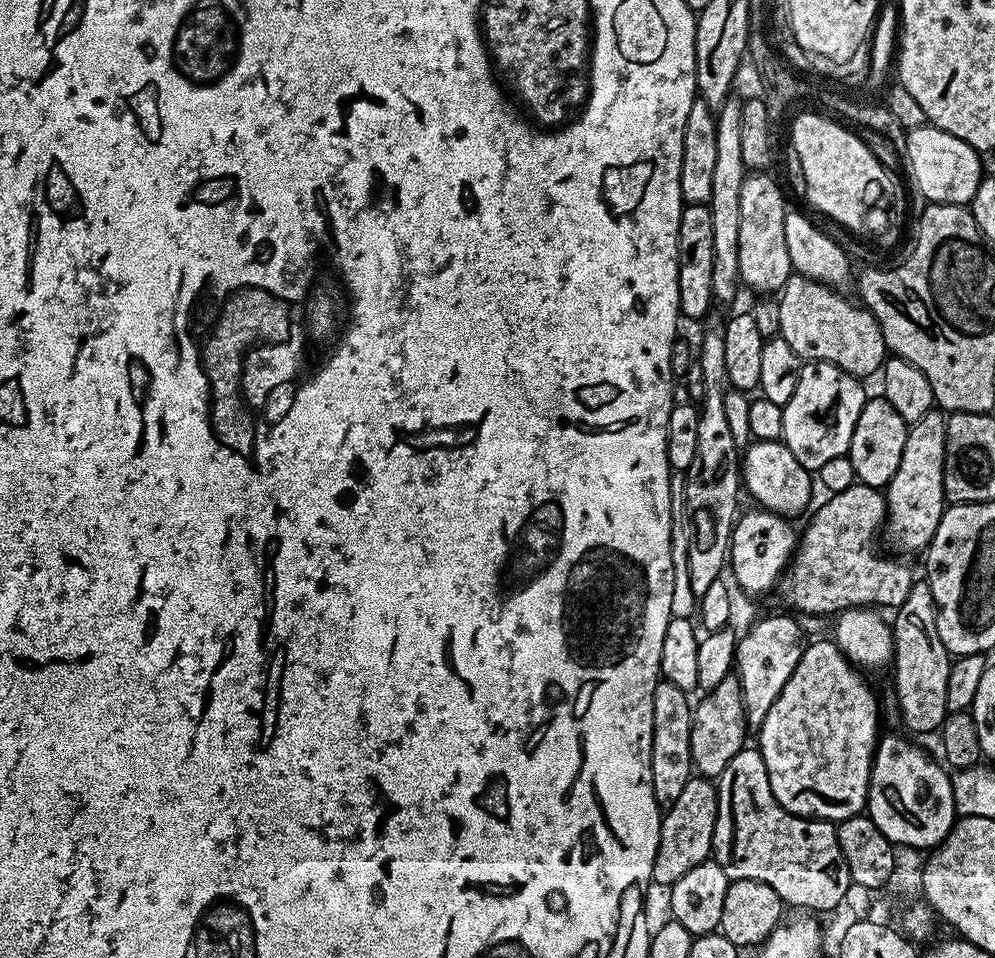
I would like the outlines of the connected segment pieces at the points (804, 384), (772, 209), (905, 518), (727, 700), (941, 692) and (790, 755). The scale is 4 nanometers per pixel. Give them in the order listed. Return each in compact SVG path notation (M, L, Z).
M807 361L798 374L798 387L790 402L782 405L784 417L784 445L809 470L824 468L836 459L847 457L850 450L850 438L854 438L854 426L858 426L858 414L862 414L862 406L866 393L859 379L846 370L834 366L830 362Z
M767 171L749 174L742 182L742 218L738 229L738 266L740 278L745 289L753 288L756 294L776 294L783 289L784 283L794 275L790 262L790 250L786 250L786 214L789 205L784 205L785 189Z
M943 411L928 412L908 429L906 450L902 450L902 462L886 489L886 536L893 540L904 552L927 549L938 530L938 522L944 517L944 451L946 450L946 416Z
M735 674L722 678L718 686L707 689L700 701L695 701L692 710L692 733L690 734L690 750L692 766L699 775L705 778L718 778L726 766L730 766L730 758L745 747L744 735L750 731L750 725L744 719L744 703L740 680Z
M927 582L913 583L910 594L906 594L906 602L895 609L896 621L891 621L892 630L892 663L890 673L896 679L895 707L900 711L900 720L912 732L935 733L944 725L944 717L948 715L946 702L946 678L950 678L952 660L942 646L942 638L938 638L938 622L936 621L936 603L934 594Z
M831 639L816 640L813 644L811 641L798 666L794 666L790 682L782 686L782 694L774 698L770 714L758 726L758 747L766 762L770 790L774 790L774 798L787 812L810 820L839 822L861 815L867 809L872 759L882 732L882 709L876 705L871 686L859 675L863 676Z

